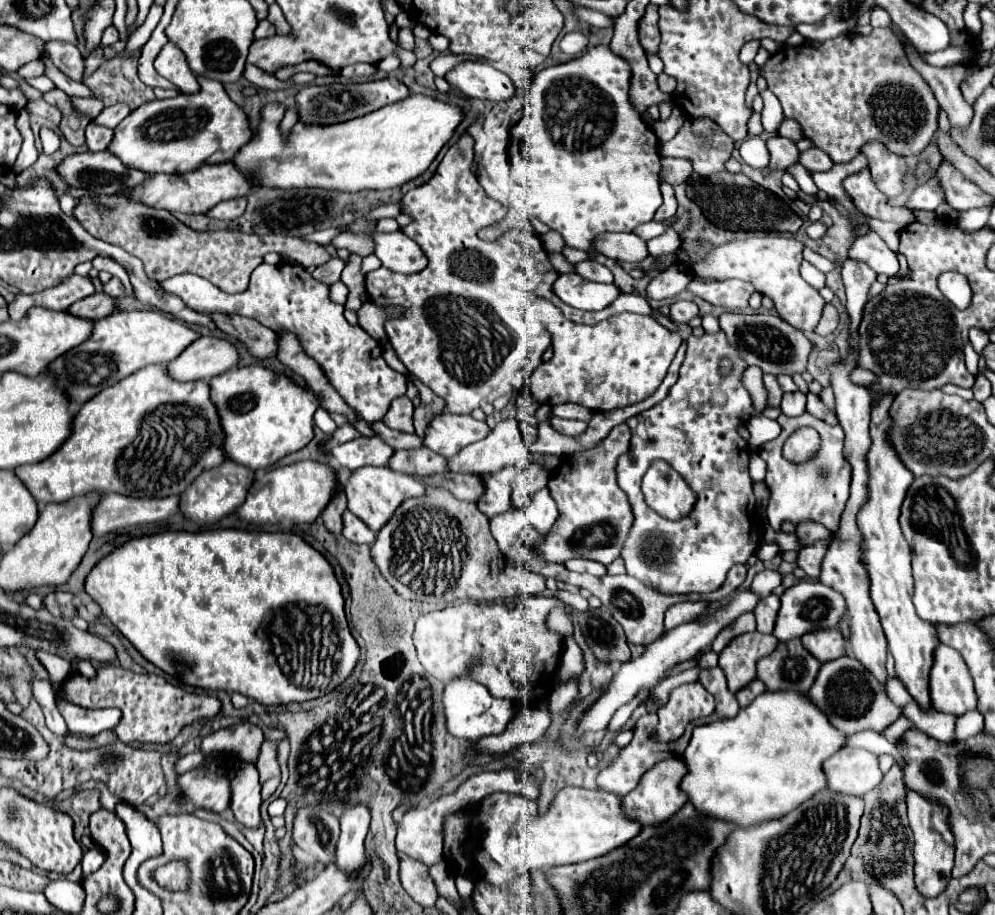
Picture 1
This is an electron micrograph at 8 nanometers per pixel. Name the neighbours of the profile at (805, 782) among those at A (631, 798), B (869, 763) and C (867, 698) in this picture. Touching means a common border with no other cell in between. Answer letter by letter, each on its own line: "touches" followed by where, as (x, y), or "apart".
A: touches (680, 780)
B: touches (823, 763)
C: touches (826, 715)

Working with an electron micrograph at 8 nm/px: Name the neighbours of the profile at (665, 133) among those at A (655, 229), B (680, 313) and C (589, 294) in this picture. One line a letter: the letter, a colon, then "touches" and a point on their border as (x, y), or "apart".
A: apart
B: apart
C: apart

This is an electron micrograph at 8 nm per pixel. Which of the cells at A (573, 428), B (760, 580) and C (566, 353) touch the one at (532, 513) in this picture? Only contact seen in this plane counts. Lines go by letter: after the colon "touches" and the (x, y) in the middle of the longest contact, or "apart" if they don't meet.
A: apart
B: apart
C: apart

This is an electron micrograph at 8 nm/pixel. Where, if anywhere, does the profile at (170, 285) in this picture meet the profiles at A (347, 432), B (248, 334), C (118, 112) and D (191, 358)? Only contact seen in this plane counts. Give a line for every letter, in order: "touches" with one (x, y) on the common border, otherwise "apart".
A: touches (355, 429)
B: touches (249, 317)
C: apart
D: apart

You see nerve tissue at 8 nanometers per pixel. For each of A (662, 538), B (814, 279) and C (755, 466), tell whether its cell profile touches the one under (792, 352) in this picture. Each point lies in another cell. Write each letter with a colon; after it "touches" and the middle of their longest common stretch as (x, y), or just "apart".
A: touches (733, 347)
B: apart
C: apart

